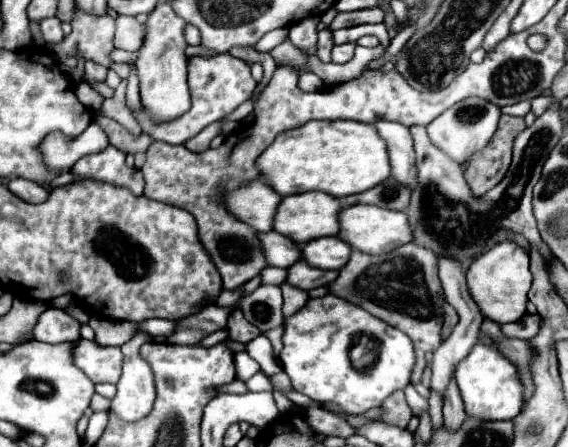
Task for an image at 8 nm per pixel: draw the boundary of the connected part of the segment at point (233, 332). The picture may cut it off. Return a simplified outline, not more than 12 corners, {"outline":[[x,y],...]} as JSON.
{"outline":[[239,306],[229,314],[229,338],[241,344],[251,342],[257,332],[243,318]]}

